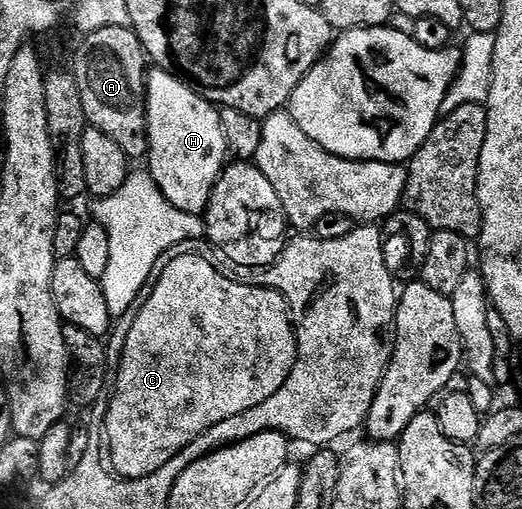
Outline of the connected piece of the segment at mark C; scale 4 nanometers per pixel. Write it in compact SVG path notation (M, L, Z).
M185 253L179 257L171 256L161 266L152 288L145 294L141 304L137 306L137 309L139 307L138 314L136 314L137 309L133 314L134 322L131 323L130 330L126 333L126 342L122 345L122 362L118 365L118 382L115 385L113 382L112 385L114 398L110 401L110 410L106 413L106 423L104 423L114 472L127 481L147 477L160 471L160 467L164 467L164 463L168 463L180 451L184 451L184 447L188 447L188 443L192 443L197 437L204 435L204 431L216 427L216 423L224 423L224 419L232 419L232 415L240 415L240 411L252 411L252 407L260 407L260 403L264 403L264 399L272 399L272 395L276 395L276 391L280 391L284 387L294 366L298 349L294 339L290 307L285 299L273 287L263 287L261 284L259 284L260 286L245 285L242 281L233 281L232 278L225 277L210 260L209 256L198 257L194 253Z

